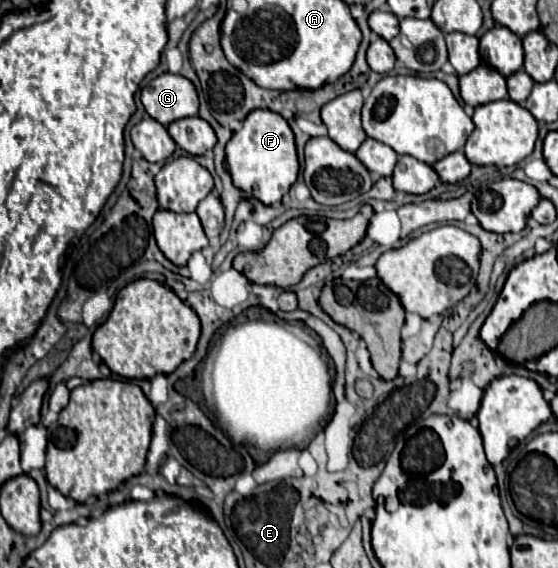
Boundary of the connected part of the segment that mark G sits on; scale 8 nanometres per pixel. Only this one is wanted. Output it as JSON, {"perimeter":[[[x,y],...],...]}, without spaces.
{"perimeter":[[[163,73],[141,91],[141,103],[149,117],[169,125],[183,117],[197,115],[199,101],[193,83],[181,75]]]}

